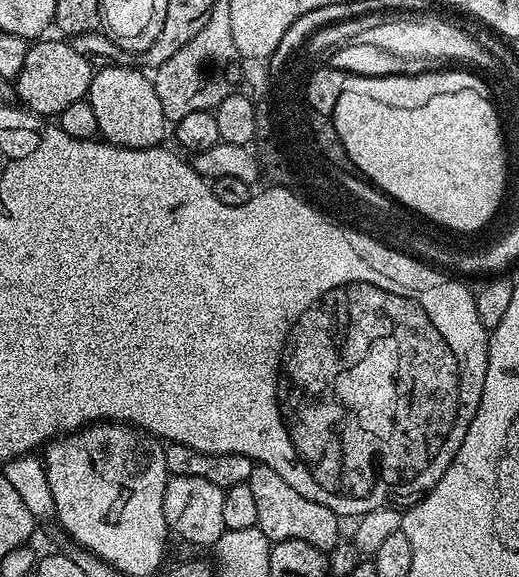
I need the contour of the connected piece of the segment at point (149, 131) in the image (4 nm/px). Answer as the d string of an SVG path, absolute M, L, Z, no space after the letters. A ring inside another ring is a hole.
M102 67L93 74L86 96L98 117L100 135L117 147L154 147L161 142L166 120L162 101L158 101L156 84L143 70L130 67Z

